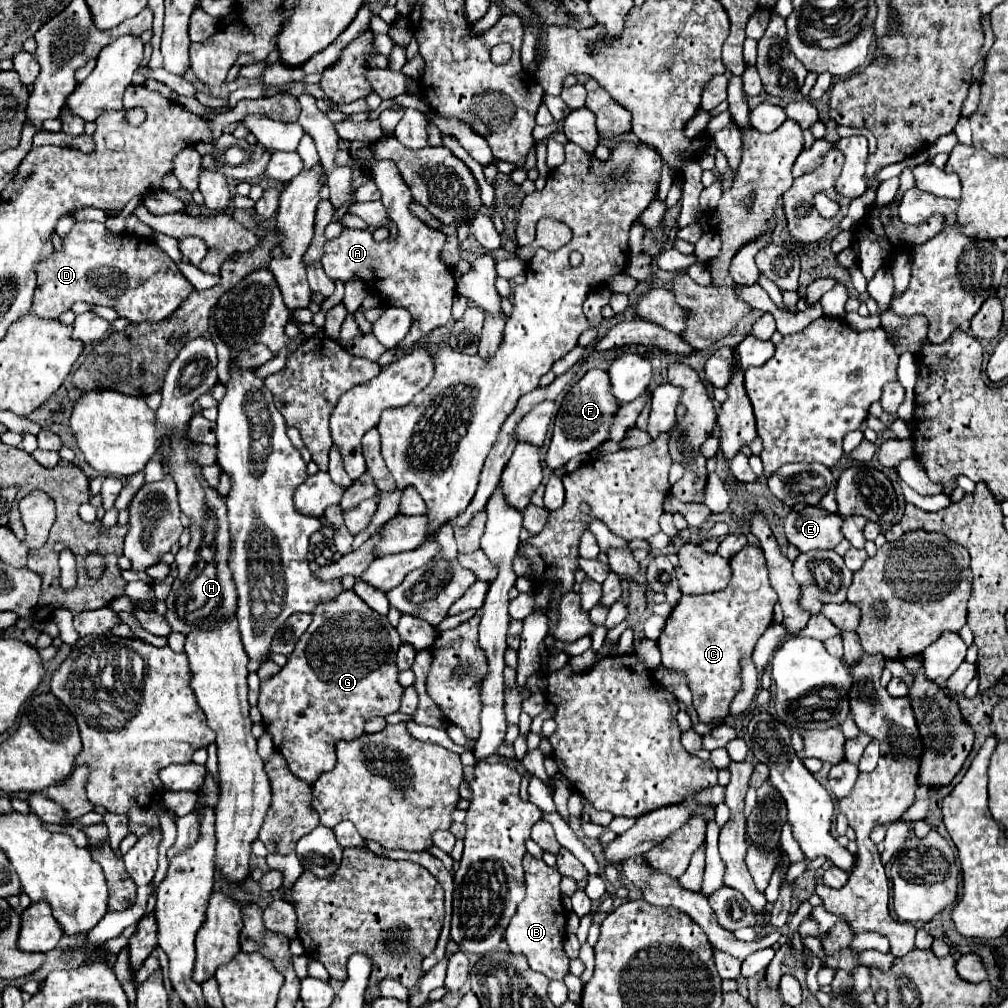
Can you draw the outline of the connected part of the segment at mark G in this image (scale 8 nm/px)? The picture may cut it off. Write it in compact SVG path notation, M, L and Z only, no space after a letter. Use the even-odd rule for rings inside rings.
M342 592L336 598L328 600L328 602L320 602L314 612L312 612L312 624L308 626L308 630L302 634L302 638L296 642L294 652L288 656L288 664L272 678L264 680L260 686L260 698L258 698L258 708L262 712L264 718L264 728L274 736L274 746L284 754L284 758L288 760L290 770L302 778L304 782L312 784L322 772L332 770L336 766L336 742L340 740L354 740L358 736L364 734L364 724L366 720L374 718L374 716L388 716L392 712L398 712L400 708L400 700L402 700L402 692L404 688L398 684L398 668L394 666L394 656L392 652L396 652L396 648L400 646L400 638L398 632L388 624L386 618L382 618L380 614L374 614L374 610L370 610L366 606L366 602L362 602L362 598L358 598L354 592Z

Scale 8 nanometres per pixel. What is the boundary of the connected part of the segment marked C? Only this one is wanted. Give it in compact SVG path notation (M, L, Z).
M748 544L730 560L730 564L730 584L714 594L682 596L658 638L662 666L686 674L694 708L704 724L724 722L728 716L730 702L740 690L738 660L752 656L756 640L772 622L772 608L778 600L774 588L770 586L766 560L760 548Z

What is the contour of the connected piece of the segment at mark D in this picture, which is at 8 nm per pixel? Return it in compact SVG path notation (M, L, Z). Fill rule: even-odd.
M76 222L62 238L62 250L52 252L36 266L32 312L40 318L58 318L74 302L112 306L130 322L160 322L168 318L194 290L178 266L148 238L110 234L104 224Z

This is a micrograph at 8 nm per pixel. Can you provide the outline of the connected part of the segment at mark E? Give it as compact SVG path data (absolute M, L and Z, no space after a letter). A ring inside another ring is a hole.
M820 506L796 508L784 520L784 534L800 552L830 550L842 540L842 518L828 514Z

